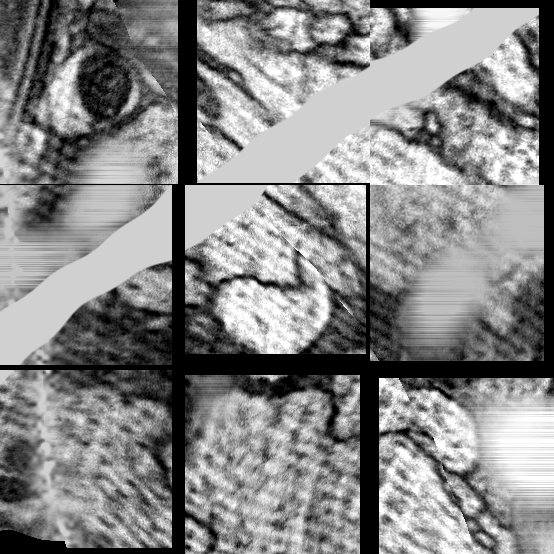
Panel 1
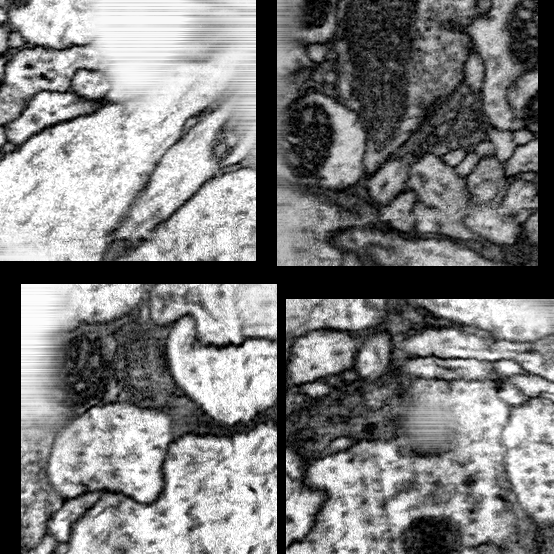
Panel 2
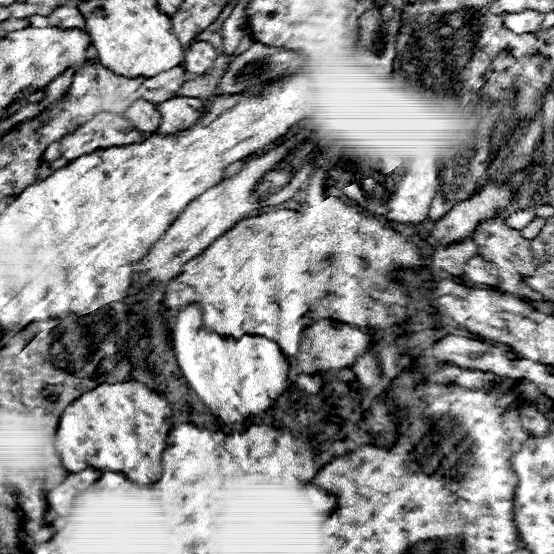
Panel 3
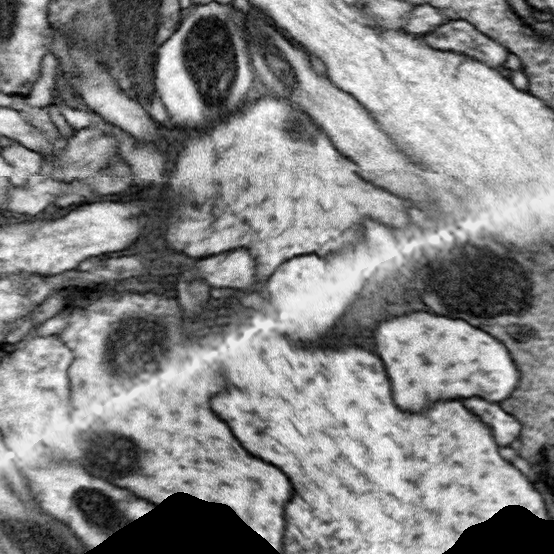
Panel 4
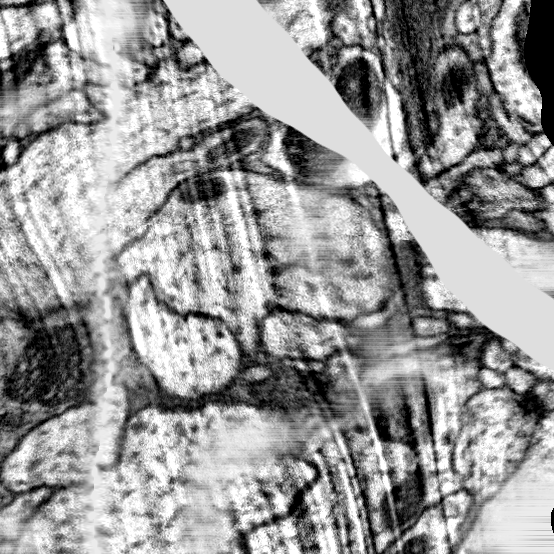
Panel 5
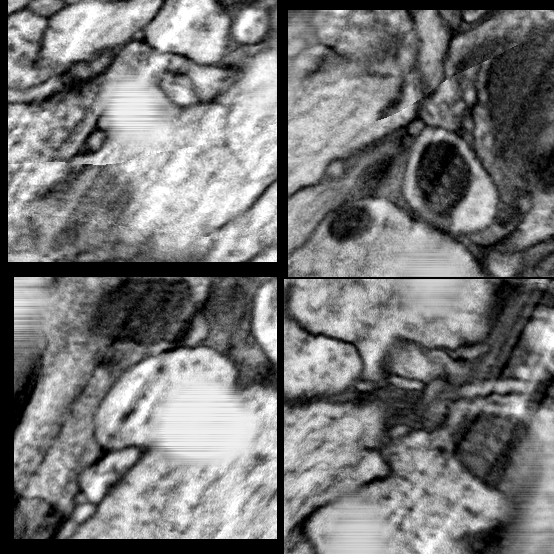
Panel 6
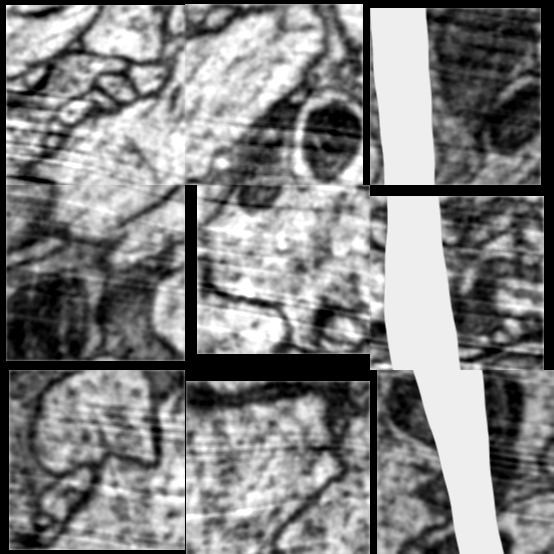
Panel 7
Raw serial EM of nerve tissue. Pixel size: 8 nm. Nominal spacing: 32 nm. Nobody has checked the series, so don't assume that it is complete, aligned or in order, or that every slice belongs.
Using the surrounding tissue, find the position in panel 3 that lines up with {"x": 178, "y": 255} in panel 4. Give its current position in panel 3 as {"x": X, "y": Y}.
{"x": 399, "y": 330}

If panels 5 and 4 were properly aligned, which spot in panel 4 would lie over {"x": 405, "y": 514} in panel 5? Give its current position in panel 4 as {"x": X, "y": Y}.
{"x": 104, "y": 461}

